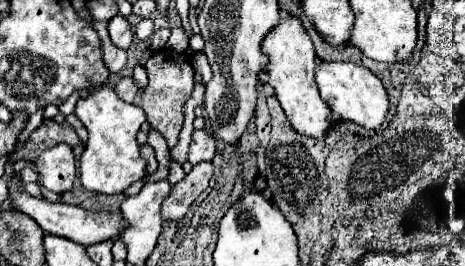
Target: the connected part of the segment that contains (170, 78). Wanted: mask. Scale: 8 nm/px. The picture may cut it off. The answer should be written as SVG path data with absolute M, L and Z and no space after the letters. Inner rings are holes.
M162 48L162 50L154 52L154 56L146 62L146 70L148 70L148 86L144 90L138 90L138 86L134 84L134 78L122 78L114 86L114 90L122 100L144 108L150 126L154 130L158 130L166 138L168 146L172 148L178 142L178 132L184 122L182 106L194 88L194 70L190 66L190 60L184 54L178 54L170 48Z

